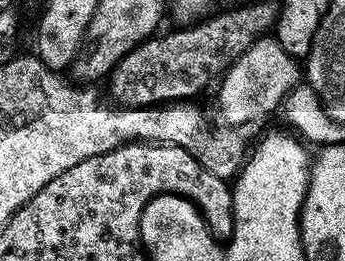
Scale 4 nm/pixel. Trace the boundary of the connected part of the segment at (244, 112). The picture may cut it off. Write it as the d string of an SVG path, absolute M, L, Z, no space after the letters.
M272 35L258 38L241 53L217 82L218 117L223 126L242 127L245 121L258 121L283 104L300 81L300 65Z

